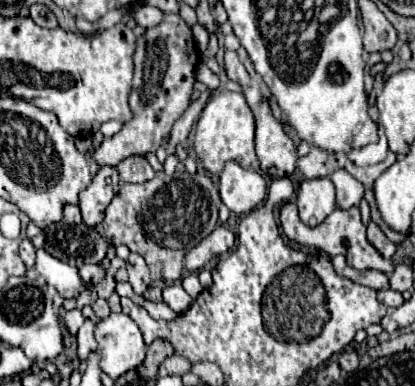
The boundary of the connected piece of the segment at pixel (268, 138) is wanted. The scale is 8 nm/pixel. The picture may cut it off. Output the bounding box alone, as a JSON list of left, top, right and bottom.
[224,50,298,176]

